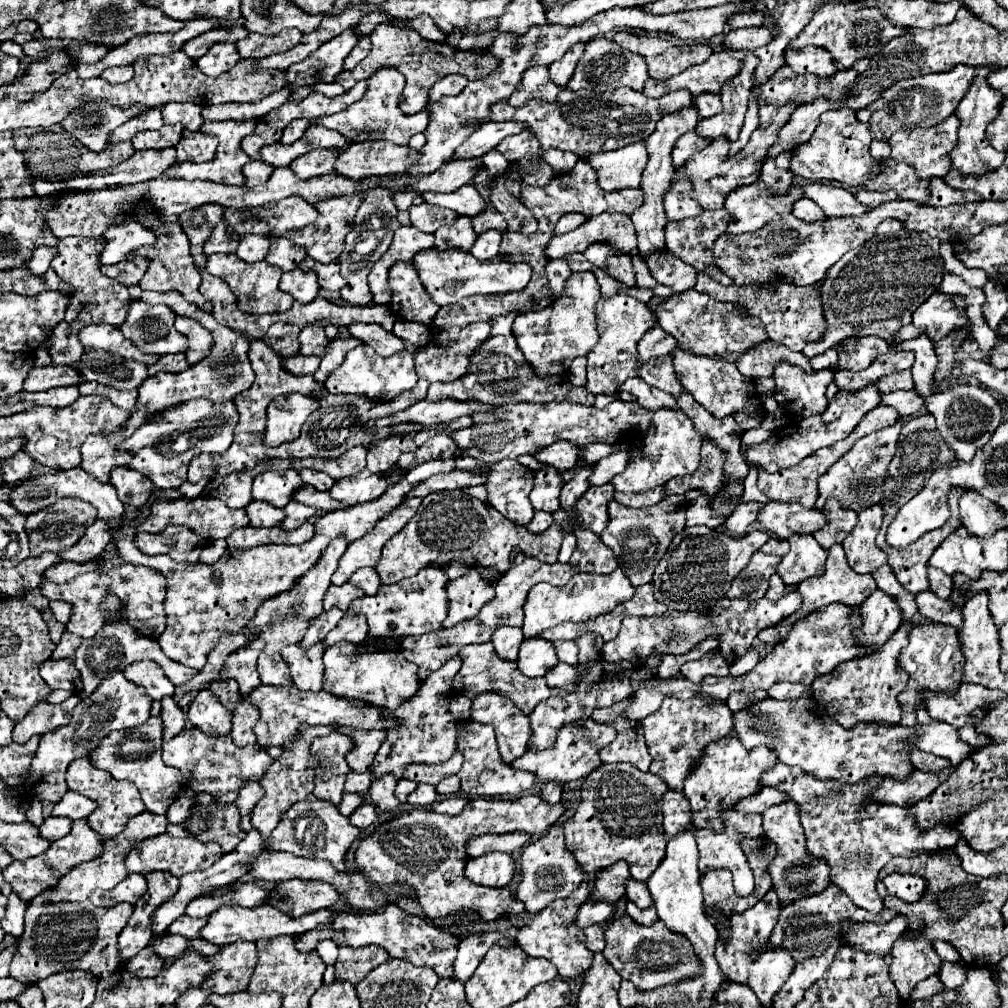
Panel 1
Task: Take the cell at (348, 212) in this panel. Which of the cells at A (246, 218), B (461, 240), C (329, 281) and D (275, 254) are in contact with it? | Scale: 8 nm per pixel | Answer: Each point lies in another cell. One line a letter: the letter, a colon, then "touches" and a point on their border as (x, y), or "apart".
A: touches (306, 224)
B: apart
C: touches (320, 261)
D: touches (295, 244)

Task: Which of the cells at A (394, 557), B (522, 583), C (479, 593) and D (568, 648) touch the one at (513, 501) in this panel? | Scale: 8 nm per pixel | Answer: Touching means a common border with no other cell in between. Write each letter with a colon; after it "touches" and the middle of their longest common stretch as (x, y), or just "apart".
A: touches (504, 515)
B: apart
C: apart
D: apart

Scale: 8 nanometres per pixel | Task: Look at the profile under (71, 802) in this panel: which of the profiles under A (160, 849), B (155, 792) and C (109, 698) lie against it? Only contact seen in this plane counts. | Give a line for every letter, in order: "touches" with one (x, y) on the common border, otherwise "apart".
A: apart
B: apart
C: touches (62, 797)

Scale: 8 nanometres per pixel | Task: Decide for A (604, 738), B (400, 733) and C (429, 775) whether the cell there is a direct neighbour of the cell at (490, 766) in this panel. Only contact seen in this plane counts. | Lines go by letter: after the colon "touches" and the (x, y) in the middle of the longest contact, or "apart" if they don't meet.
A: touches (525, 770)
B: touches (456, 736)
C: touches (462, 761)

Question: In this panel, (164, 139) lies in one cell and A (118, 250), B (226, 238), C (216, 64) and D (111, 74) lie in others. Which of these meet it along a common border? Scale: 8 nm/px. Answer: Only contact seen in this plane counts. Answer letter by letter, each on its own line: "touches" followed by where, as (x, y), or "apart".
A: apart
B: apart
C: apart
D: apart

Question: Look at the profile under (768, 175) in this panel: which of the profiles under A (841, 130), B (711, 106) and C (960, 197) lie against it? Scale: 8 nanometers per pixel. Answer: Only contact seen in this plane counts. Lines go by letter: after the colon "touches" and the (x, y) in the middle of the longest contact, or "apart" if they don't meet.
A: touches (789, 164)
B: apart
C: apart

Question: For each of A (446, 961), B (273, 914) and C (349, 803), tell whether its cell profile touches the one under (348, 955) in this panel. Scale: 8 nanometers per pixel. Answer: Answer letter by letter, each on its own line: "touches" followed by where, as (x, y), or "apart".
A: touches (368, 946)
B: apart
C: apart

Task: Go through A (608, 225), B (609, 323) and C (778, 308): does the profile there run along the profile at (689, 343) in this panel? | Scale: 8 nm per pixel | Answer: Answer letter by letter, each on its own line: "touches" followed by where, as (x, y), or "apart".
A: apart
B: touches (656, 317)
C: touches (736, 303)

